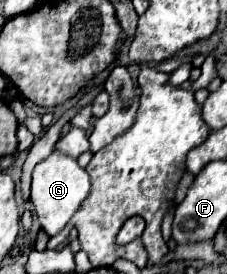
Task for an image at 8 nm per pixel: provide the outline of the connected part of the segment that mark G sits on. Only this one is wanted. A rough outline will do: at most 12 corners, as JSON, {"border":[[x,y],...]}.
{"border":[[53,150],[35,166],[31,204],[57,234],[87,198],[89,174]]}

